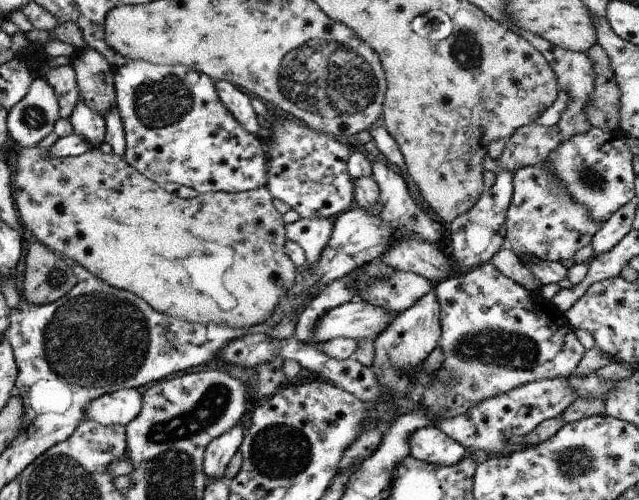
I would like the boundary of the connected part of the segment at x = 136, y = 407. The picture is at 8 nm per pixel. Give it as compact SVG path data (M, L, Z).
M135 389L114 391L97 397L85 409L85 419L103 426L129 425L142 411L142 394Z

